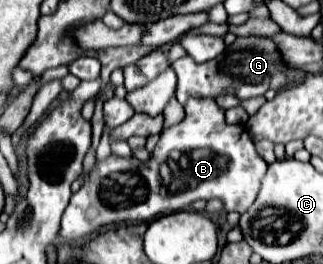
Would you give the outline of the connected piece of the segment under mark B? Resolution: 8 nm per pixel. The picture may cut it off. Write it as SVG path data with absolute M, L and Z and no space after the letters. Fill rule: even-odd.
M191 96L191 100L187 100L185 104L185 118L179 124L161 130L161 138L147 162L141 162L133 156L123 158L111 154L105 160L95 162L91 170L85 172L81 190L71 196L71 202L63 212L59 234L65 242L77 242L81 236L105 224L129 222L129 220L151 222L161 214L183 210L191 206L195 200L213 200L213 198L223 200L227 212L243 214L245 208L249 208L255 202L265 172L267 172L267 162L257 154L247 128L241 124L227 124L225 110L219 108L213 98Z

